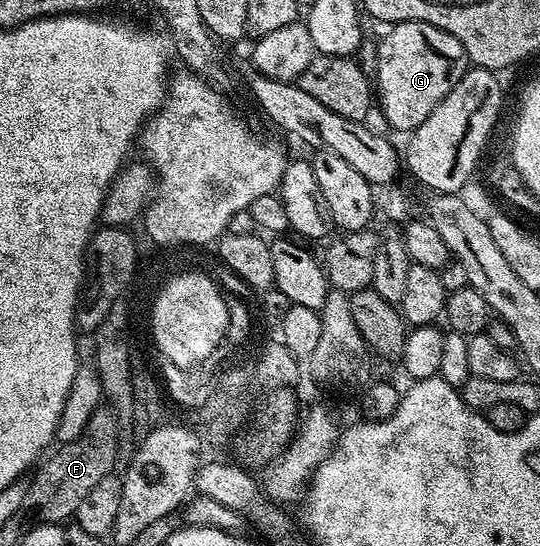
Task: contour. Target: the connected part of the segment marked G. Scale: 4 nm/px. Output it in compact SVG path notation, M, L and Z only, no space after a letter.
M419 21L395 23L381 39L377 47L377 79L375 75L375 99L381 103L381 115L397 131L411 133L451 93L451 89L465 76L471 64L463 45L435 29L435 25L423 25Z

